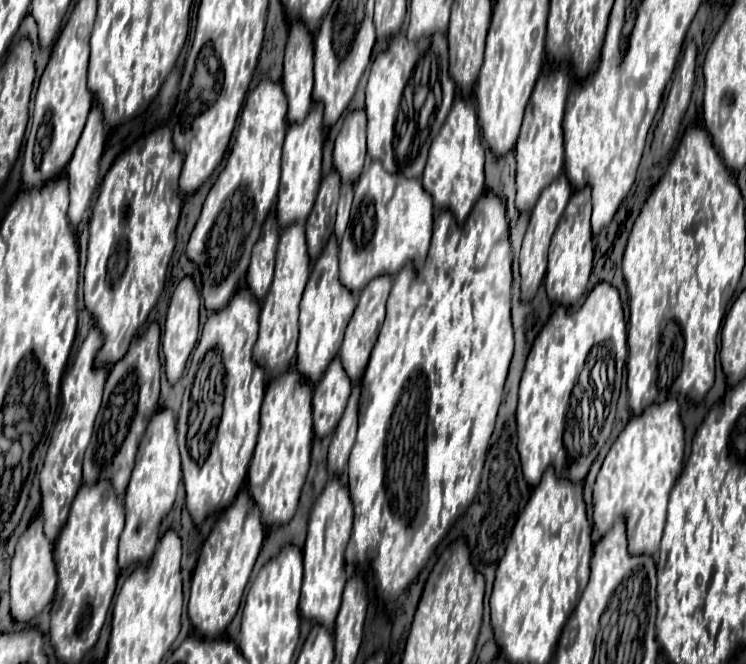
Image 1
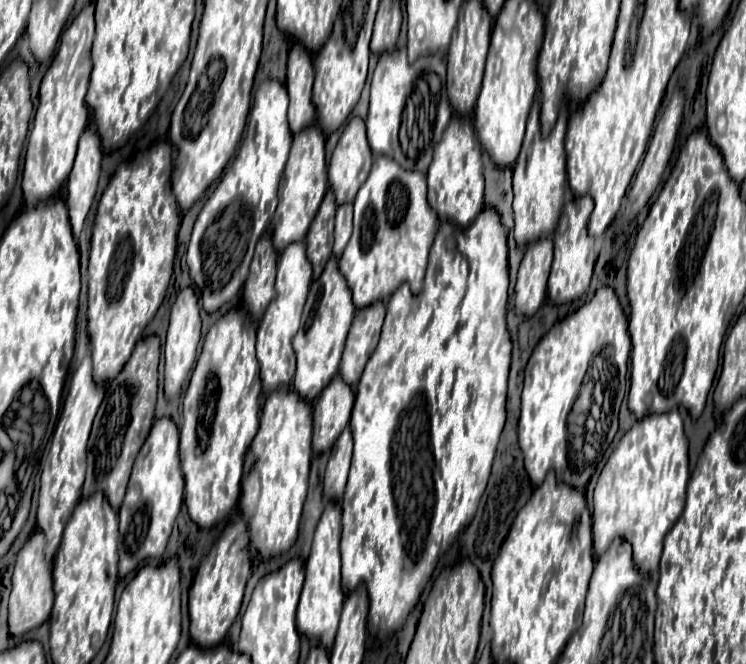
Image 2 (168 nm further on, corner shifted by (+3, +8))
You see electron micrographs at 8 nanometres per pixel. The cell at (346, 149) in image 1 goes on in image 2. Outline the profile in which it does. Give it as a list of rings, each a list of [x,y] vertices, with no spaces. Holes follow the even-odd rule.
[[[351,118],[329,162],[329,186],[337,204],[351,204],[373,164],[373,152],[367,142],[365,122]]]

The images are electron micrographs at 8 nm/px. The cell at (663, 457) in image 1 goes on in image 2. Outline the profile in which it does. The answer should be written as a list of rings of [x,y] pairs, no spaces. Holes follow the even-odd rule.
[[[677,410],[645,416],[621,438],[595,486],[593,548],[601,556],[611,540],[621,538],[633,546],[633,560],[643,574],[659,570],[663,538],[683,514],[689,482],[687,438]]]

